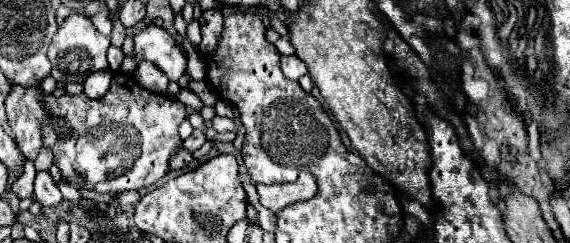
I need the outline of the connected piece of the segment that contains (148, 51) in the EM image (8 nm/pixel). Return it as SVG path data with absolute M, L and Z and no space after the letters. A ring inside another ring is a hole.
M147 25L139 35L135 35L133 47L135 47L133 55L123 57L121 63L123 73L131 75L143 59L157 65L169 77L169 81L179 81L179 77L187 69L185 51L175 43L175 39L163 27Z

